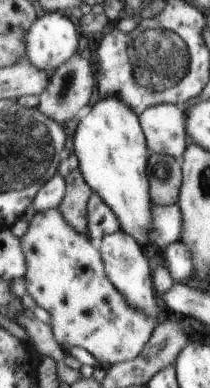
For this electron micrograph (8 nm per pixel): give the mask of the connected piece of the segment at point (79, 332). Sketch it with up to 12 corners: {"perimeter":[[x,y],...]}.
{"perimeter":[[60,208],[20,237],[27,290],[57,342],[135,360],[157,316],[109,280]]}

